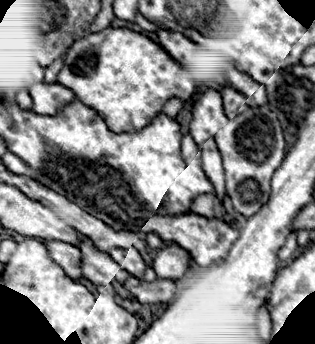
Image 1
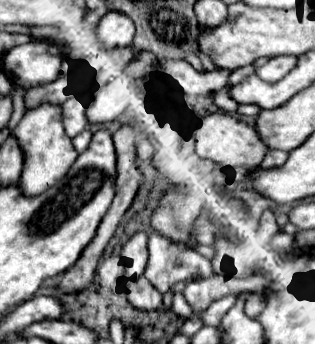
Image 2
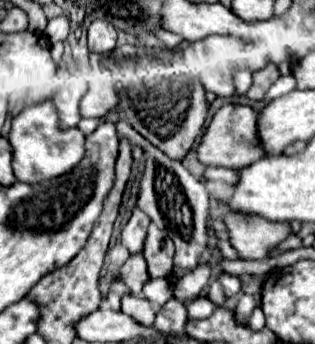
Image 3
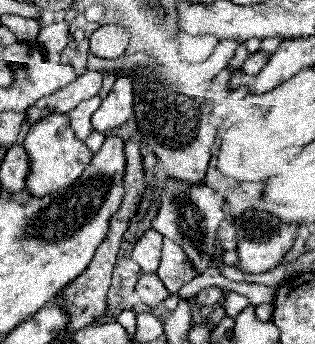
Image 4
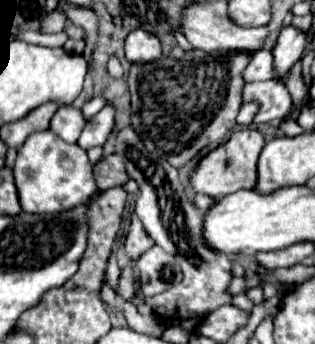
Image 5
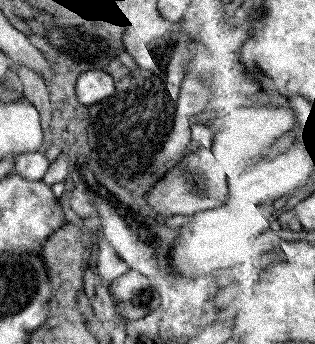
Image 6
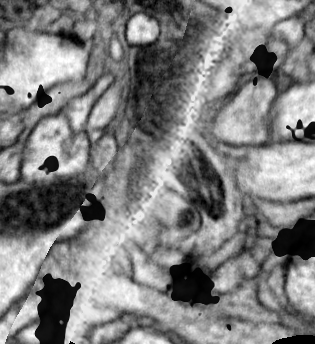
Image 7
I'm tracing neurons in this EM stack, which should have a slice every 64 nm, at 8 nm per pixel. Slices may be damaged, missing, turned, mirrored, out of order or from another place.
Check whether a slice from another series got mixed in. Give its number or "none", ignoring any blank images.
1

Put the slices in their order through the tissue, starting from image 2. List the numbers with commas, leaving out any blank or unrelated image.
2, 4, 3, 7, 5, 6

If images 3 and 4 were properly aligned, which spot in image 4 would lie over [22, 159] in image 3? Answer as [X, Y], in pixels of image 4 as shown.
[31, 174]

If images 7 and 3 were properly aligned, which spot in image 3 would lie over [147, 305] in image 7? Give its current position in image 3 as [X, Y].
[141, 332]

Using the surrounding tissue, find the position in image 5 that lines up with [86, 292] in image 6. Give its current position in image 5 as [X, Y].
[108, 260]

